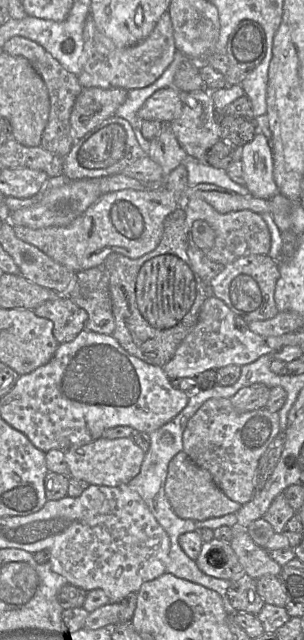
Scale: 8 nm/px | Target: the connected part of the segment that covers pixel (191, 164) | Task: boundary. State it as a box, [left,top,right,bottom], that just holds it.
[184,158,251,196]

